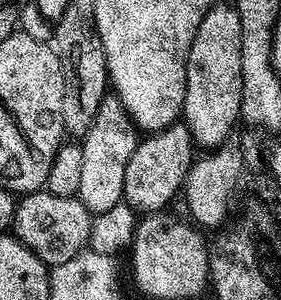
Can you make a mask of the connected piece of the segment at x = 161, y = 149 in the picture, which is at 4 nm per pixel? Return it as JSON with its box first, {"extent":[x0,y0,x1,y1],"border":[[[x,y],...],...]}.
{"extent":[123,124,196,216],"border":[[[175,124],[167,130],[143,137],[132,152],[132,160],[128,160],[128,168],[124,171],[123,203],[138,216],[165,211],[166,205],[177,194],[179,197],[183,189],[186,174],[196,158],[194,150],[196,151],[195,140],[190,134],[190,129],[184,124]]]}

